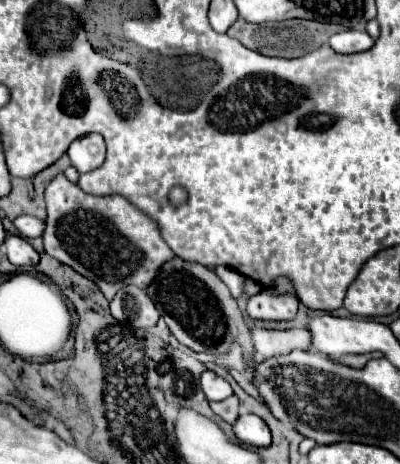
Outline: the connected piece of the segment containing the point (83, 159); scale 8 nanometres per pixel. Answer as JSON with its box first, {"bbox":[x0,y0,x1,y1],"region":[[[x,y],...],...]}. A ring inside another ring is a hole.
{"bbox":[67,134,105,174],"region":[[[87,134],[83,138],[77,138],[69,146],[67,154],[71,158],[71,166],[75,166],[79,174],[91,172],[91,170],[99,168],[105,160],[103,136],[101,134]]]}

